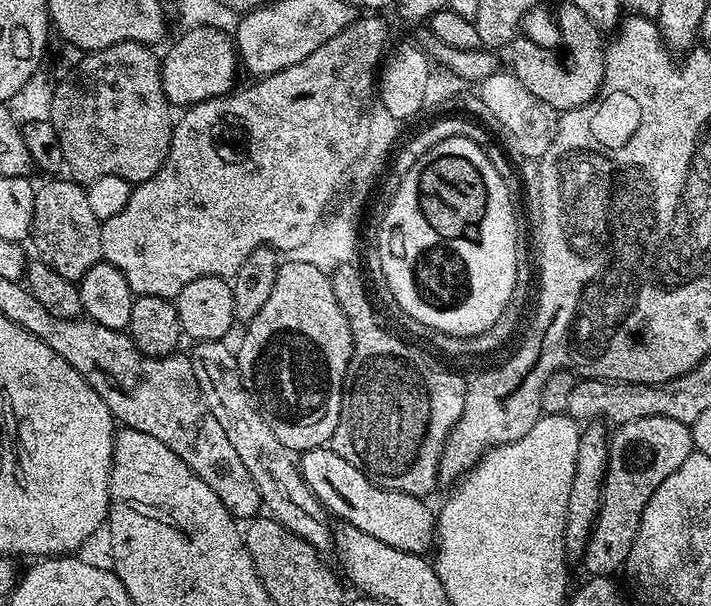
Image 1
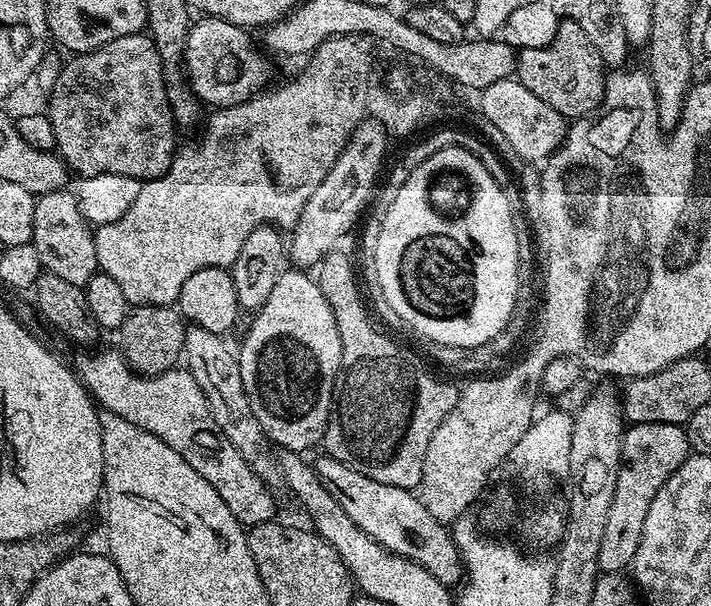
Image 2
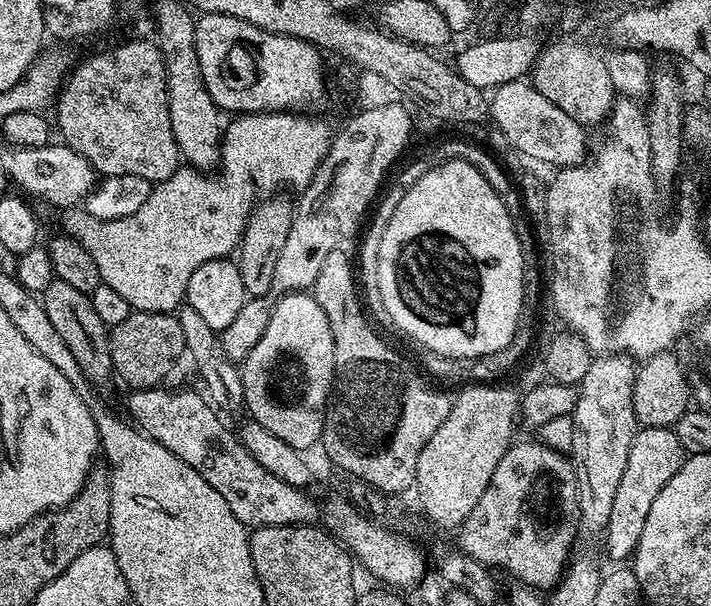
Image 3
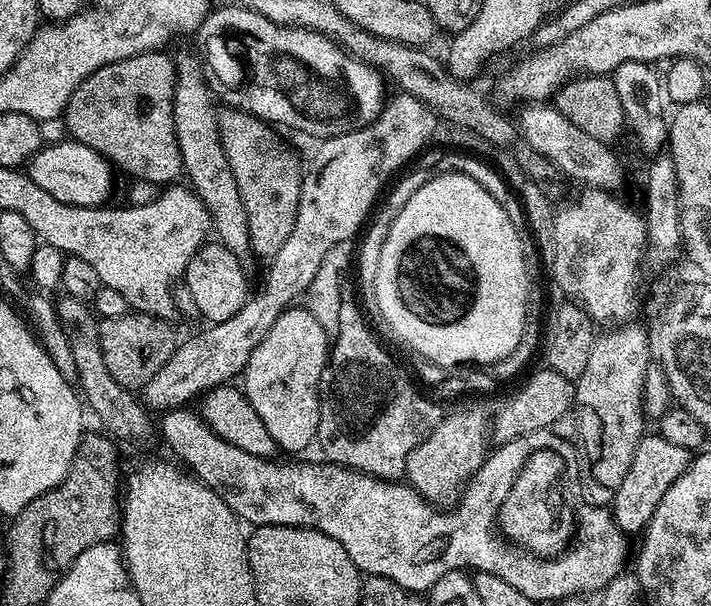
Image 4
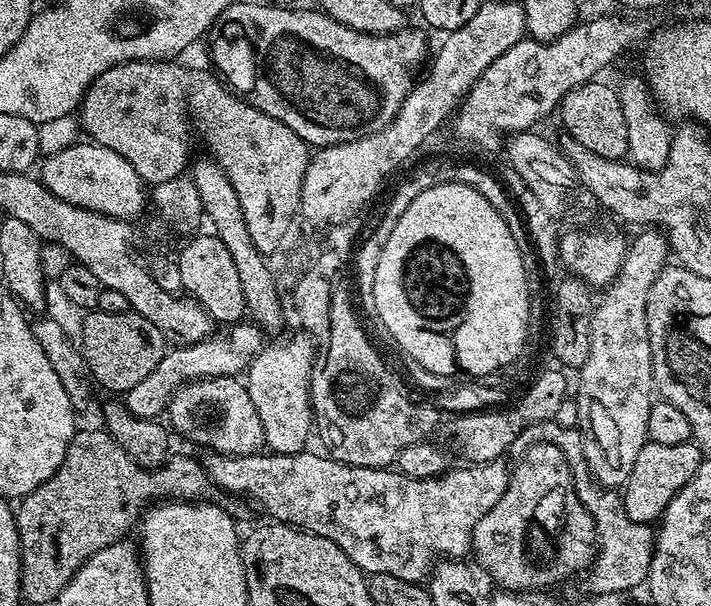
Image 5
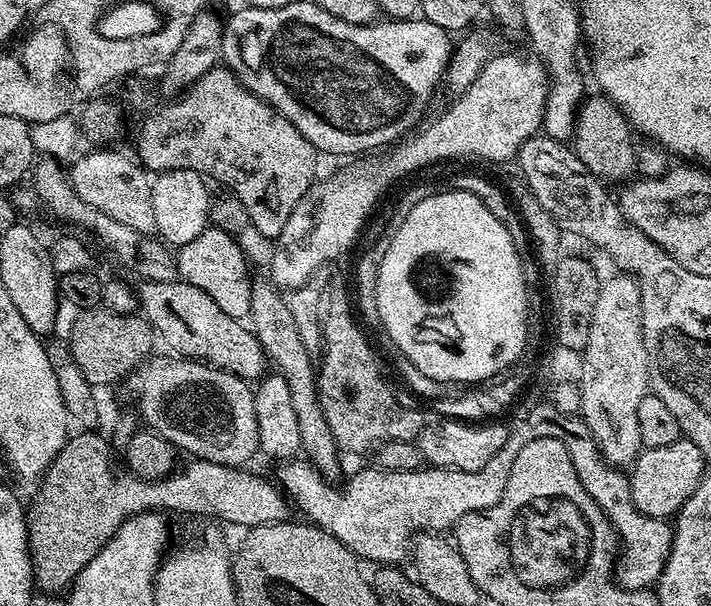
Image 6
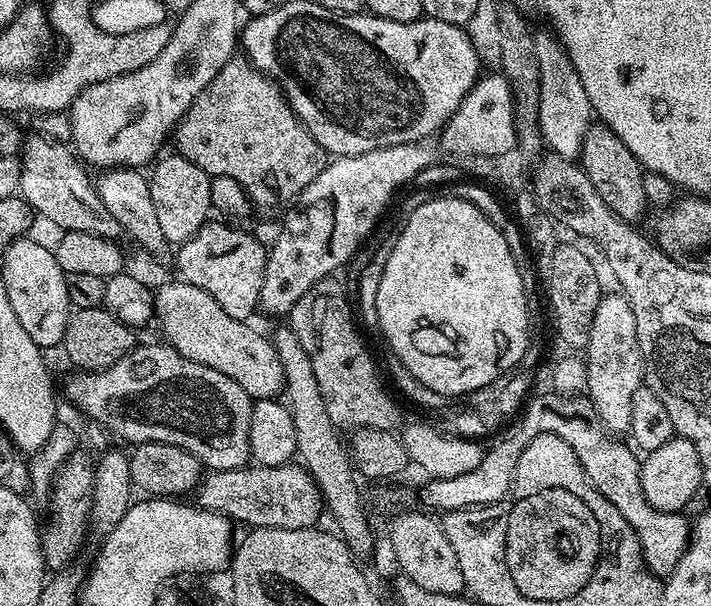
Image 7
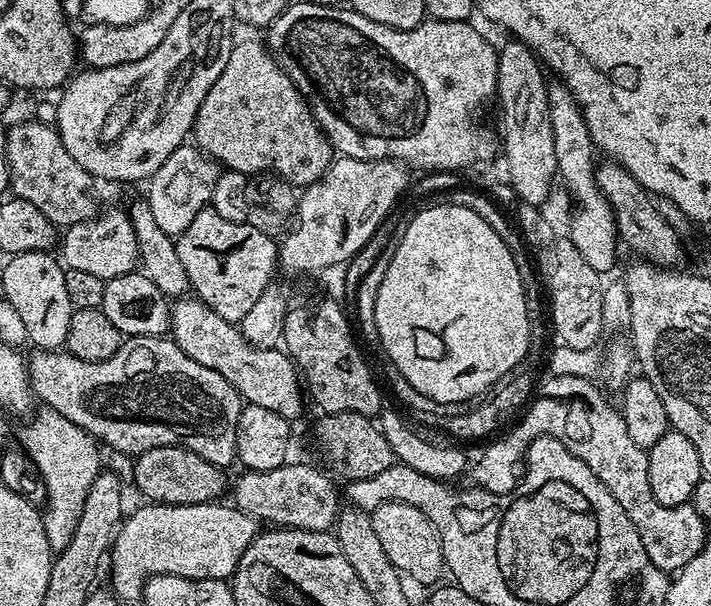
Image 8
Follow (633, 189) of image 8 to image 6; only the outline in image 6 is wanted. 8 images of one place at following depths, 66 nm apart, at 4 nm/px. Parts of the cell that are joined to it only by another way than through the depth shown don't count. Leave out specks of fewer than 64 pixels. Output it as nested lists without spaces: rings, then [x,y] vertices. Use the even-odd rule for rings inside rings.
[[[603,94],[595,95],[589,95],[584,103],[580,105],[580,114],[574,133],[576,156],[585,164],[581,165],[597,178],[603,178],[605,181],[627,181],[636,172],[637,145],[632,144],[634,129],[624,119],[620,109],[607,96]]]

